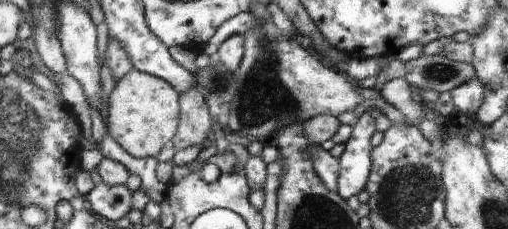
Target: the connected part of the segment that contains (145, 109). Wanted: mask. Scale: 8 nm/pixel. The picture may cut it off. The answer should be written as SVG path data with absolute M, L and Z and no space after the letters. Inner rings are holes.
M131 70L115 85L109 97L107 128L126 153L135 158L156 158L164 145L173 140L179 124L179 95L157 77Z

